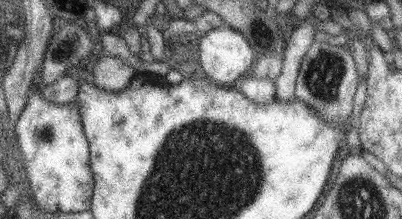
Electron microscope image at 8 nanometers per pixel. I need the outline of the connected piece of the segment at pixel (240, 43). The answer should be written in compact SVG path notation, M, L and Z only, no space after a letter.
M225 25L201 35L198 53L203 77L224 87L234 87L234 81L250 69L255 59L248 40Z

